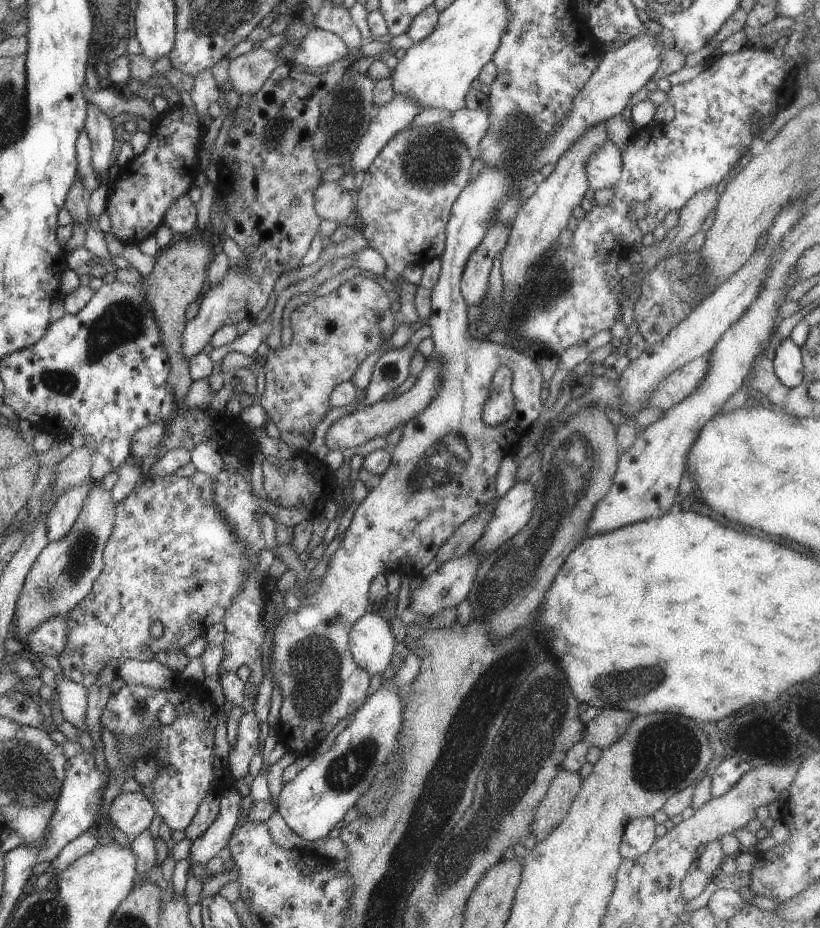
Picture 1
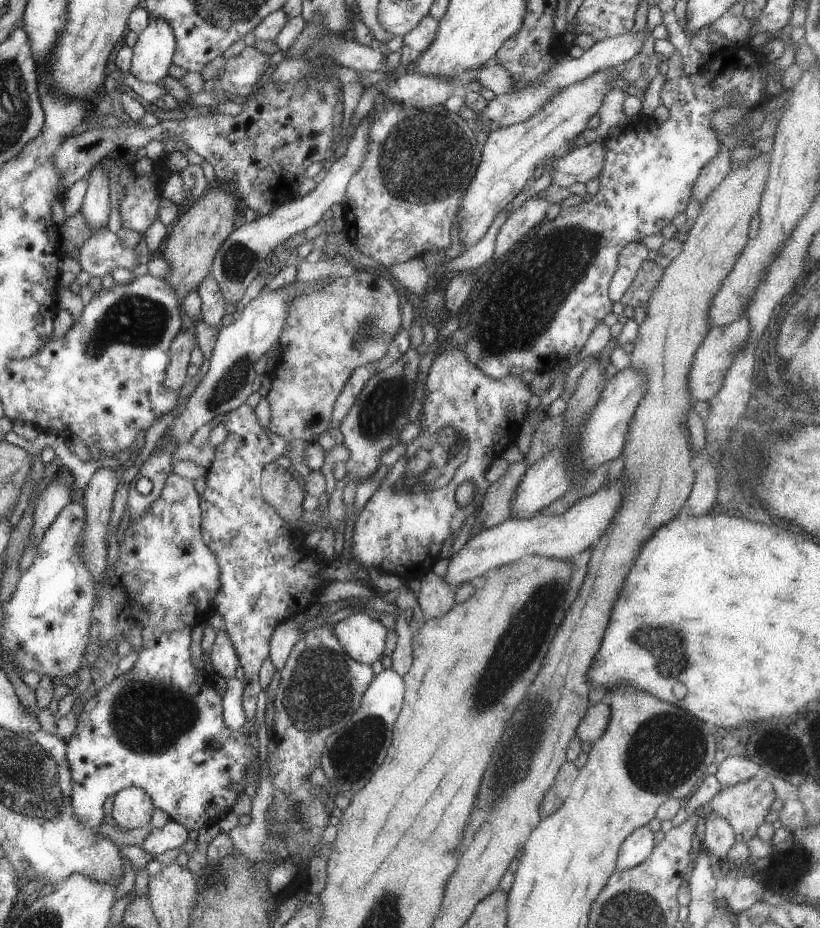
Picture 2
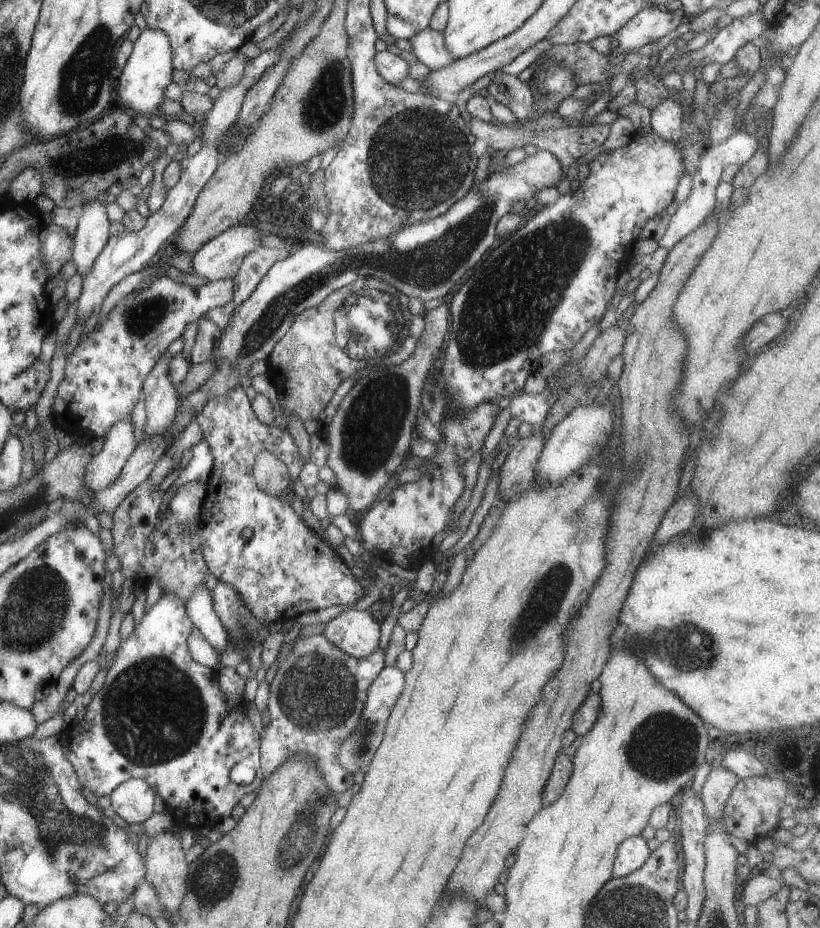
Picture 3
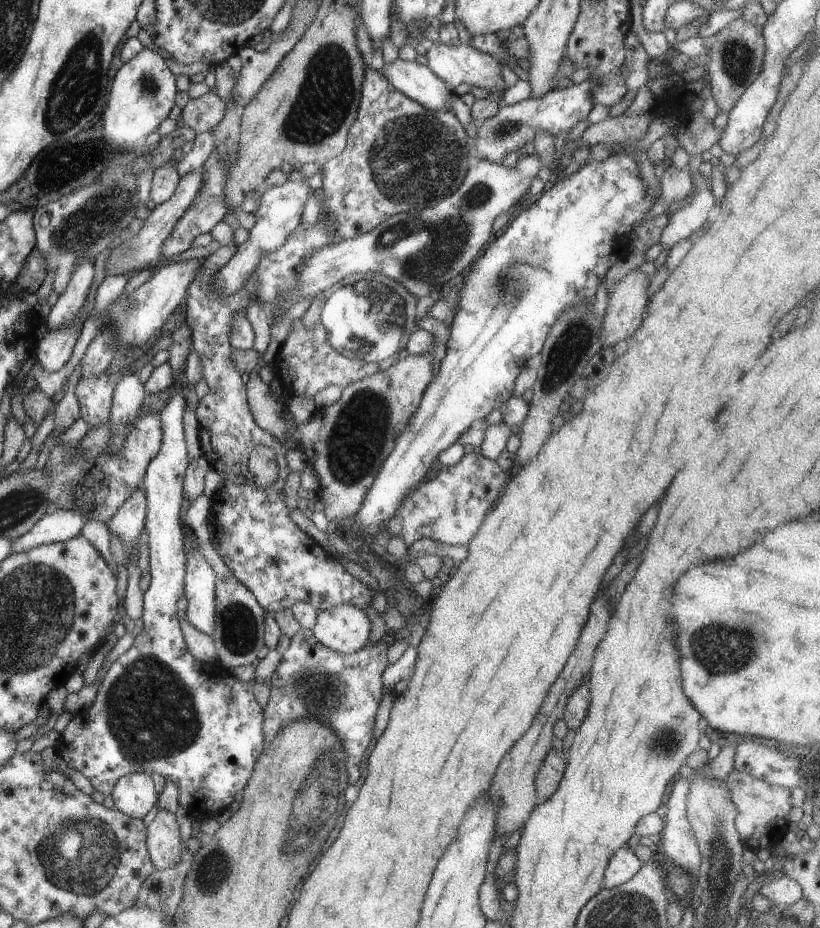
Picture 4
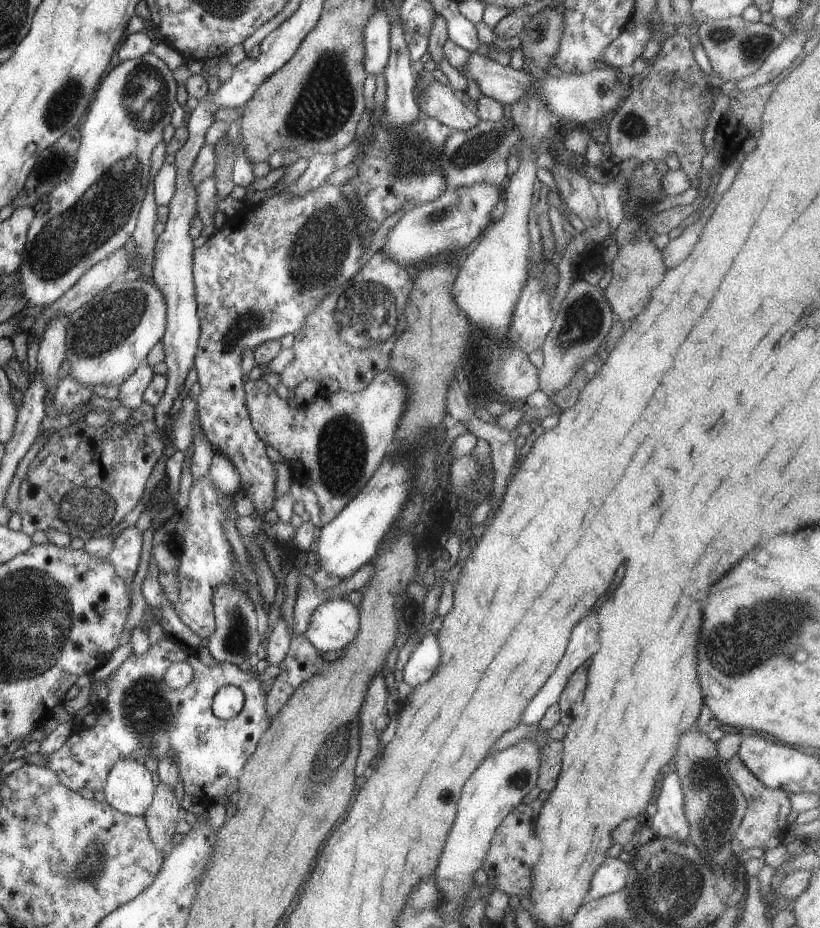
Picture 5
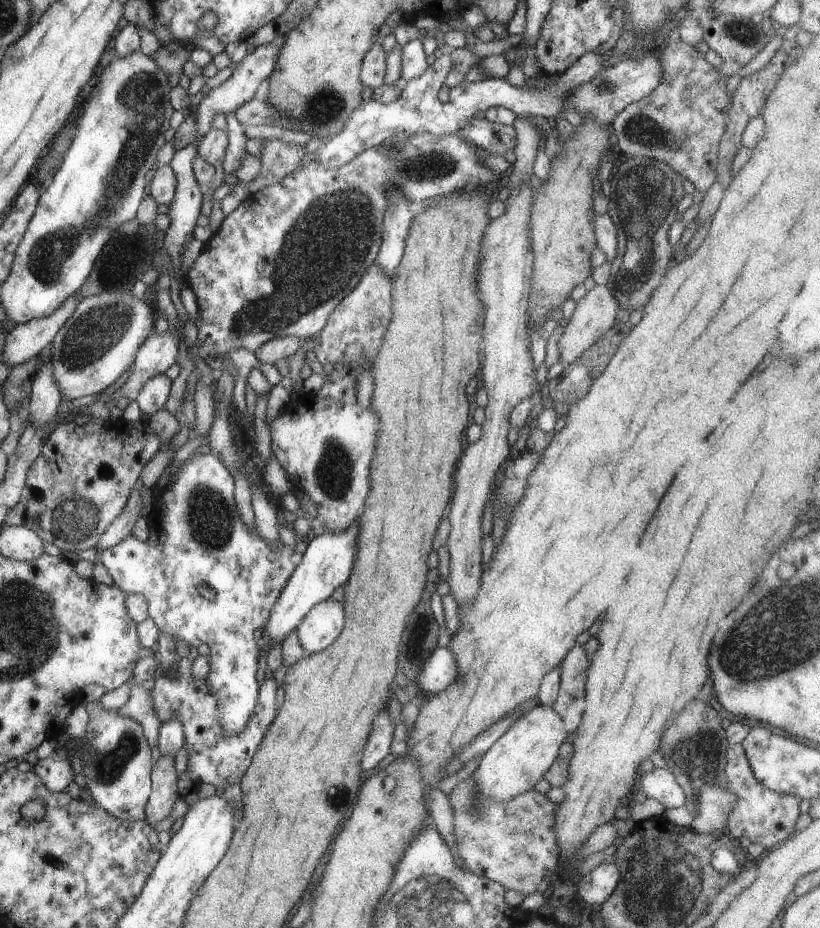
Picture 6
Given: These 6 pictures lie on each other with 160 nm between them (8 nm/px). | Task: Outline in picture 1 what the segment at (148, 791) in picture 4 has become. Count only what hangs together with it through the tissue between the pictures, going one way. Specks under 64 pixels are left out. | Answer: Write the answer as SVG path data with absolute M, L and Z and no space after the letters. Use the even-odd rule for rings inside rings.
M142 792L120 793L110 803L108 816L112 826L130 838L147 829L154 807Z

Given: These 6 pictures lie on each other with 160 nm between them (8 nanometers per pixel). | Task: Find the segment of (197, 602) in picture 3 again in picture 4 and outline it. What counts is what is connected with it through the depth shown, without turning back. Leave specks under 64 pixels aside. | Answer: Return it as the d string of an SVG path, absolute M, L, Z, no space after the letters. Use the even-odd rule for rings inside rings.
M194 539L191 543L191 550L186 557L184 570L184 596L188 601L185 610L187 622L198 631L210 635L214 629L214 572L210 564L200 552L199 546Z

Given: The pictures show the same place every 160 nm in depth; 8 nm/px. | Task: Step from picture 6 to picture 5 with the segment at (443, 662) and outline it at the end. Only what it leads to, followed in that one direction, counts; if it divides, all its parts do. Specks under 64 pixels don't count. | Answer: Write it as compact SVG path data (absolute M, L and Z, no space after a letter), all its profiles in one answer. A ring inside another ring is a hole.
M425 634L401 670L405 684L417 686L425 682L435 672L437 662L439 662L439 648L437 648L435 636Z

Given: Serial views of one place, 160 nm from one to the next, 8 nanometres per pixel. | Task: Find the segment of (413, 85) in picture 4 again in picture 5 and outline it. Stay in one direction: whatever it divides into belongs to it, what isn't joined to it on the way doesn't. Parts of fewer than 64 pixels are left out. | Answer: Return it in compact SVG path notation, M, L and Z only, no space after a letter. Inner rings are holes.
M433 79L422 93L414 96L421 115L433 117L455 131L464 131L477 124L476 114L459 101L459 95L449 85Z

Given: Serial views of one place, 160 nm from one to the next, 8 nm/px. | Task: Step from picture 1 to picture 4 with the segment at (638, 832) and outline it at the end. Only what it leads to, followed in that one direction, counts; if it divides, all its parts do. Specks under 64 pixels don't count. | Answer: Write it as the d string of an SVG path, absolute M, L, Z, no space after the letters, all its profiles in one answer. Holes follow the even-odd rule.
M626 844L621 846L611 855L603 871L602 887L608 889L623 884L641 867L642 862L635 857L633 849Z

